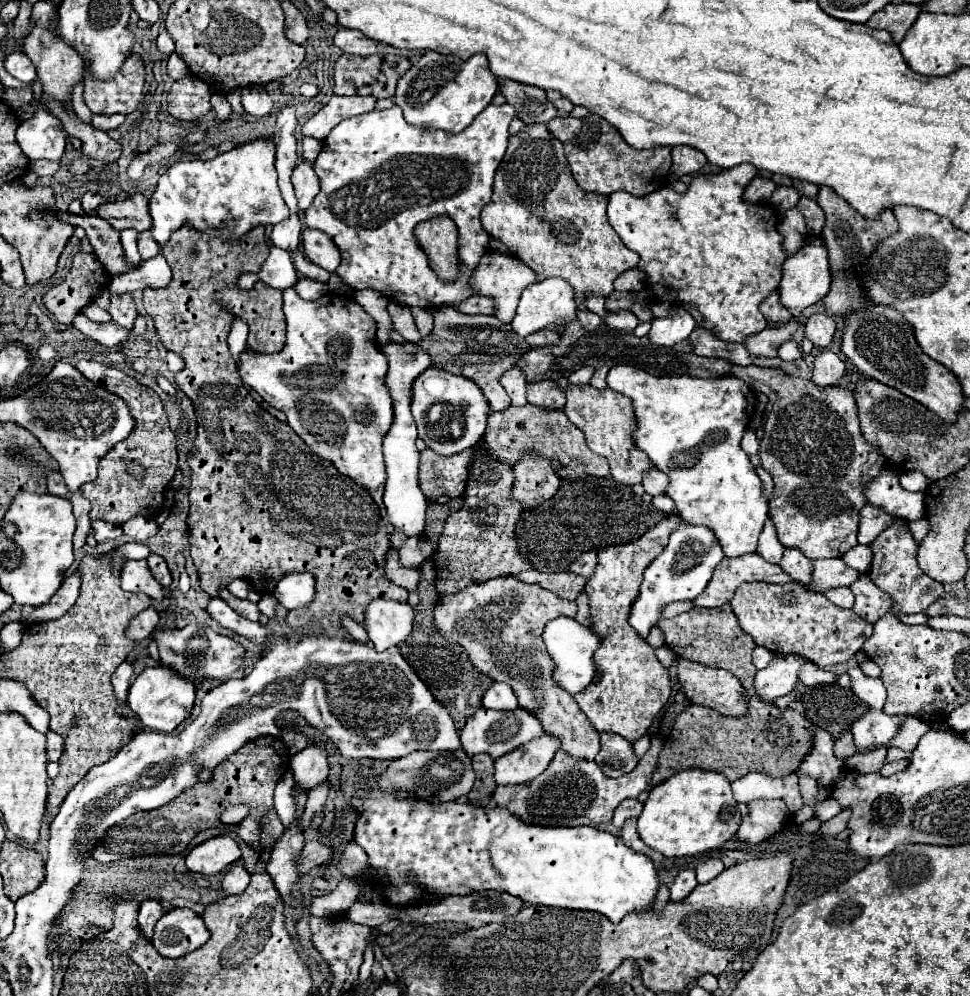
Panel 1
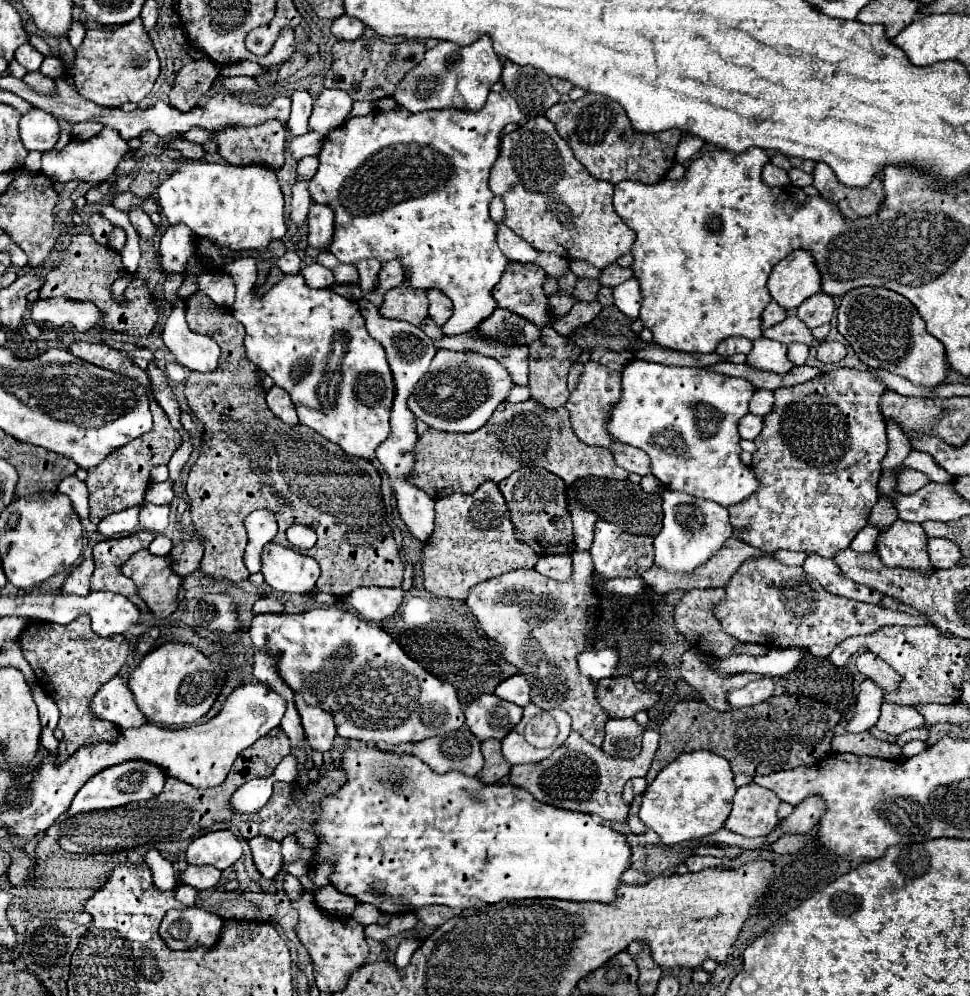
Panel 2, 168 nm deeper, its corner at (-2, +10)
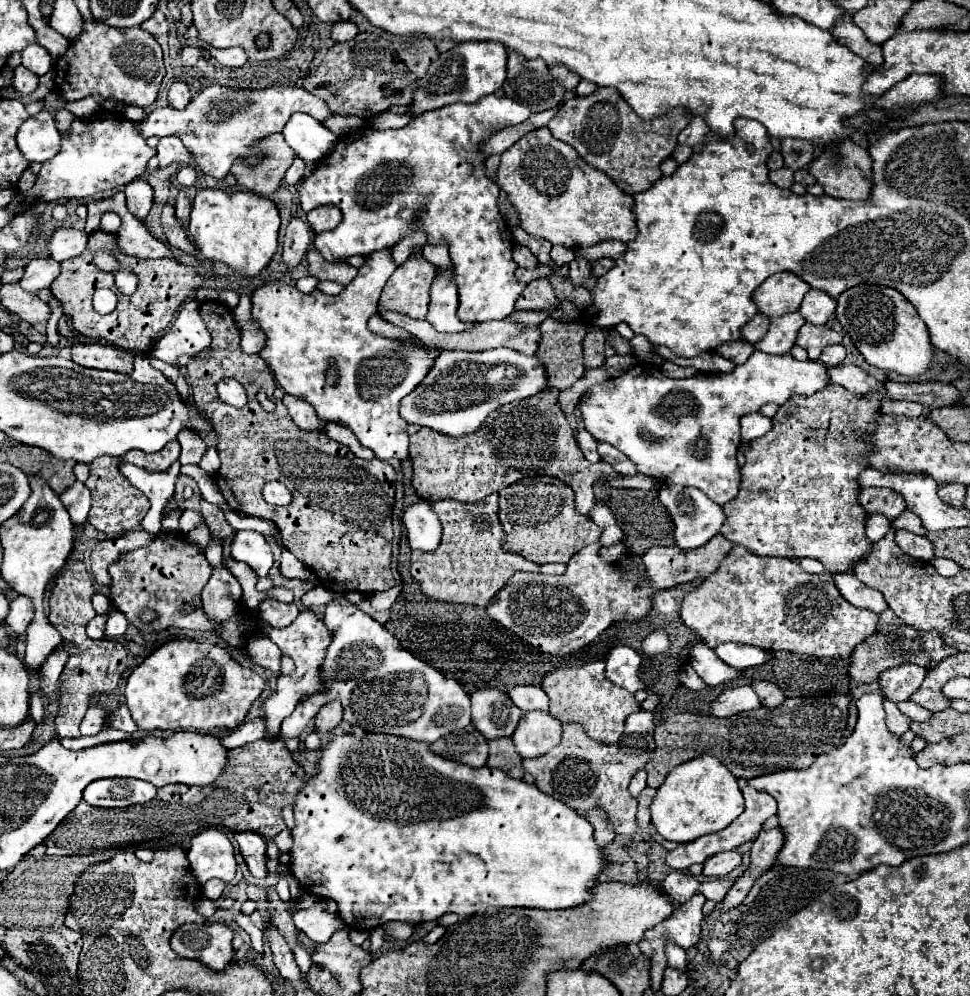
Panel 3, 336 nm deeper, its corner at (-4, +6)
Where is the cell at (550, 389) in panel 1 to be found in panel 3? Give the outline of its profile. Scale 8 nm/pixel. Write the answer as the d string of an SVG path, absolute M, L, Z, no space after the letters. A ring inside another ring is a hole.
M546 318L540 328L542 344L538 348L538 356L542 356L542 364L546 364L546 370L550 372L548 384L564 390L584 374L582 340L586 336L586 326L576 322L562 324Z

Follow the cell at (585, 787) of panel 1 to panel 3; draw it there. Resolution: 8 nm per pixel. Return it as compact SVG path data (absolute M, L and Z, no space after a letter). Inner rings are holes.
M562 724L562 740L550 752L524 760L524 770L536 778L536 786L562 800L576 812L586 812L594 806L602 806L618 834L634 834L638 824L634 822L638 800L628 792L628 782L632 776L646 766L652 752L646 754L622 754L618 744L596 742L586 736L580 724Z

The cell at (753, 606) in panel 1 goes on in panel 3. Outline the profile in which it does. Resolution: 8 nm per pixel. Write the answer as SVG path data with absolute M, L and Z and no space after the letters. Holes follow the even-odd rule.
M734 546L722 558L718 572L708 576L696 590L686 594L682 602L680 618L700 638L700 642L712 650L724 642L738 642L738 644L750 644L768 652L786 650L786 652L798 652L798 654L816 656L816 658L822 658L822 656L848 658L852 648L862 638L876 632L878 628L878 614L870 610L854 608L838 592L828 572L808 574L798 566L796 560L758 556L748 552L744 546Z

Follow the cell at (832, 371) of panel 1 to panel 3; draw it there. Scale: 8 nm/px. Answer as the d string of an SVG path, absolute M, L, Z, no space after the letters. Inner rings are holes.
M838 344L838 346L826 346L822 350L822 354L820 354L820 362L830 366L830 368L832 366L840 366L844 362L844 358L846 358L846 348L842 344Z

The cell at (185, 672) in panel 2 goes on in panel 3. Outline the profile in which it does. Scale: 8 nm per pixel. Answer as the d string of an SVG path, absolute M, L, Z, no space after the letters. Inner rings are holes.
M178 638L160 646L132 670L126 684L126 704L134 722L146 732L210 732L216 728L238 728L264 686L264 678L254 670L242 668L224 646Z

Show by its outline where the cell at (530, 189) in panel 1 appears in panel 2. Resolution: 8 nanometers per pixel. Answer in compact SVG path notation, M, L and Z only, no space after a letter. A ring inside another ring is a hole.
M544 116L528 118L524 126L502 138L500 156L490 172L490 190L504 202L506 214L502 222L538 252L558 254L566 260L584 260L602 270L628 254L636 240L636 234L614 212L614 184L592 178L590 172L574 158L570 146L560 138L554 124Z

